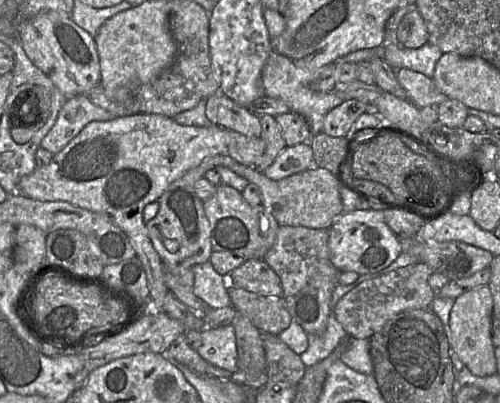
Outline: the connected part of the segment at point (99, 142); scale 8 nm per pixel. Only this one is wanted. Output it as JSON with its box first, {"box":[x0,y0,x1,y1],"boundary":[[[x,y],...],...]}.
{"box":[17,113,229,312],"boundary":[[[135,113],[109,121],[92,121],[55,154],[49,164],[23,176],[17,192],[39,201],[66,201],[92,212],[108,214],[126,233],[142,263],[150,291],[147,308],[150,307],[154,312],[164,312],[164,300],[171,292],[165,281],[164,264],[149,238],[143,210],[147,204],[158,201],[171,183],[200,165],[205,158],[225,154],[228,144],[229,130],[223,127],[215,124],[209,127],[181,125],[164,115]]]}

